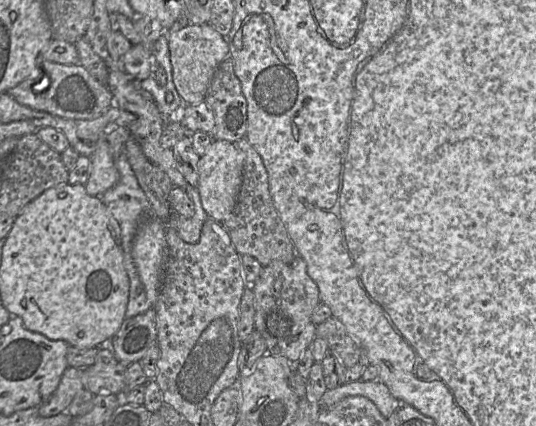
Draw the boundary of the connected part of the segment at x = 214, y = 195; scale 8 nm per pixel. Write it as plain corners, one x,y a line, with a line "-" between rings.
213,139
198,161
197,190
203,209
209,218
222,222
232,212
242,182
244,155
236,144

